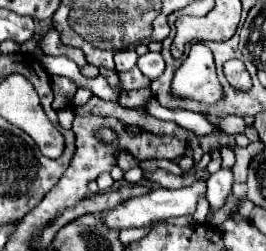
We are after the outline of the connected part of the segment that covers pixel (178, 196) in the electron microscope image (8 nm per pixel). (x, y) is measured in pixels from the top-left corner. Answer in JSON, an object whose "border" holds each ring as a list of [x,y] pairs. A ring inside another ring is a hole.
{"border":[[[198,179],[196,185],[190,185],[190,187],[184,187],[184,189],[164,189],[164,187],[158,187],[158,189],[150,189],[146,195],[140,195],[140,197],[132,197],[120,205],[116,205],[114,209],[110,209],[106,215],[104,215],[104,223],[108,229],[114,229],[114,231],[122,231],[122,229],[128,229],[128,227],[148,227],[156,221],[164,221],[168,217],[178,217],[178,215],[194,215],[194,209],[196,209],[196,201],[200,197],[200,193],[206,193],[204,189],[206,181]]]}

